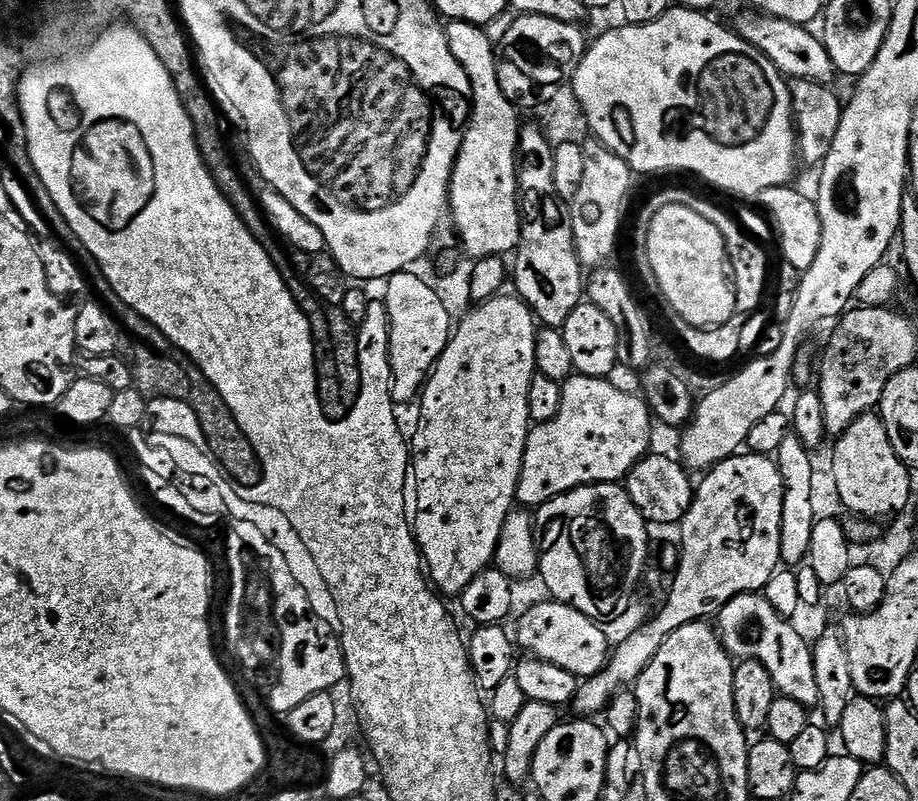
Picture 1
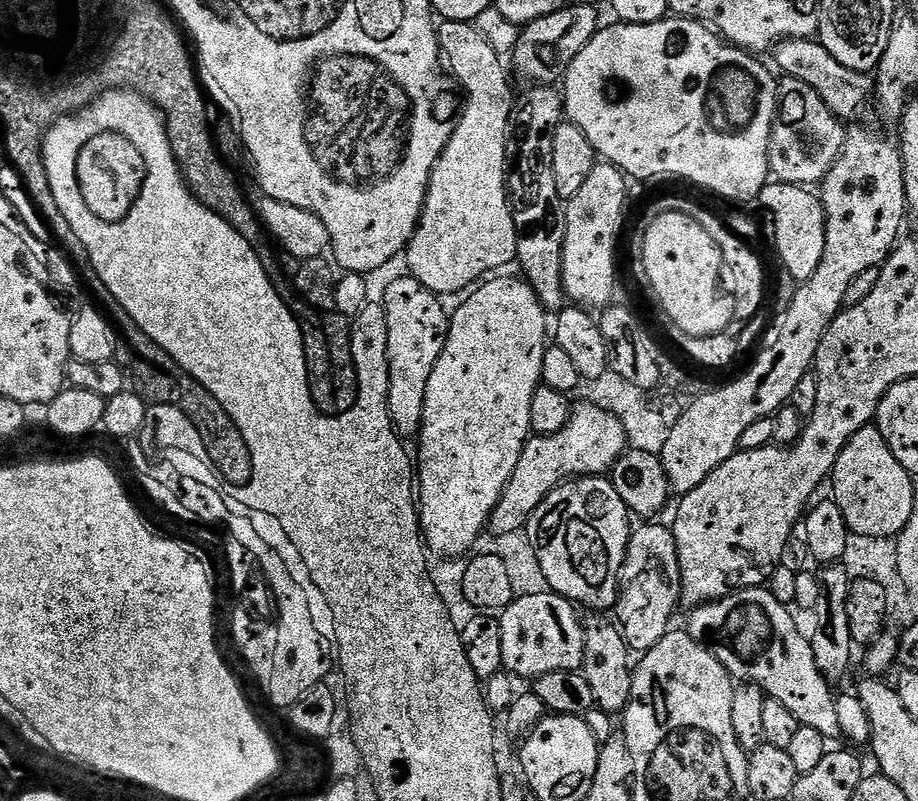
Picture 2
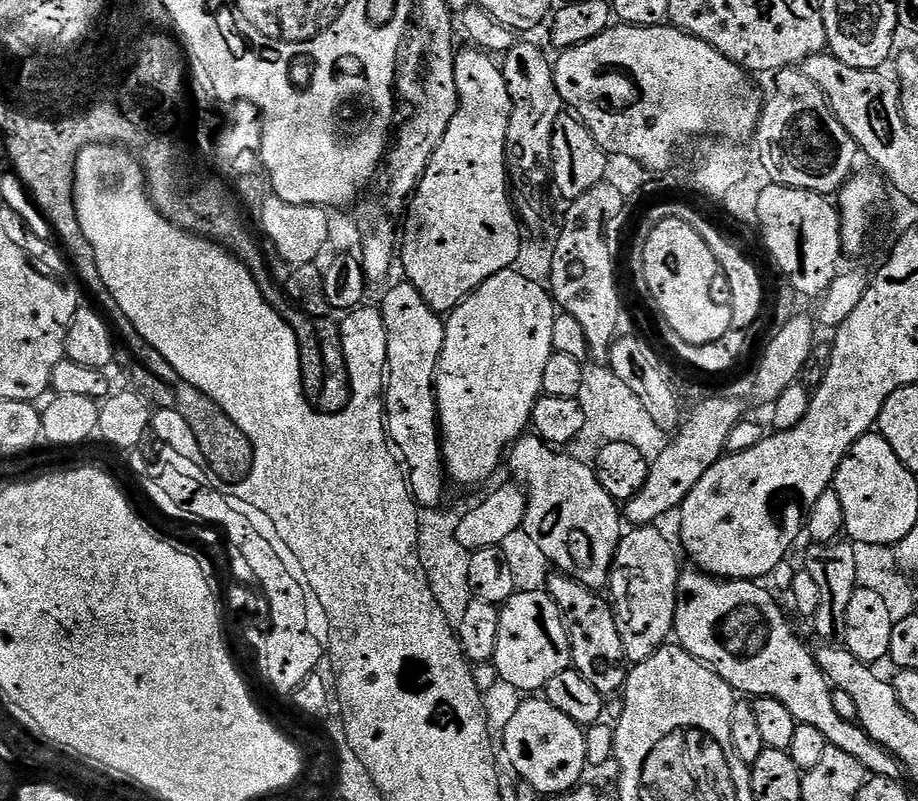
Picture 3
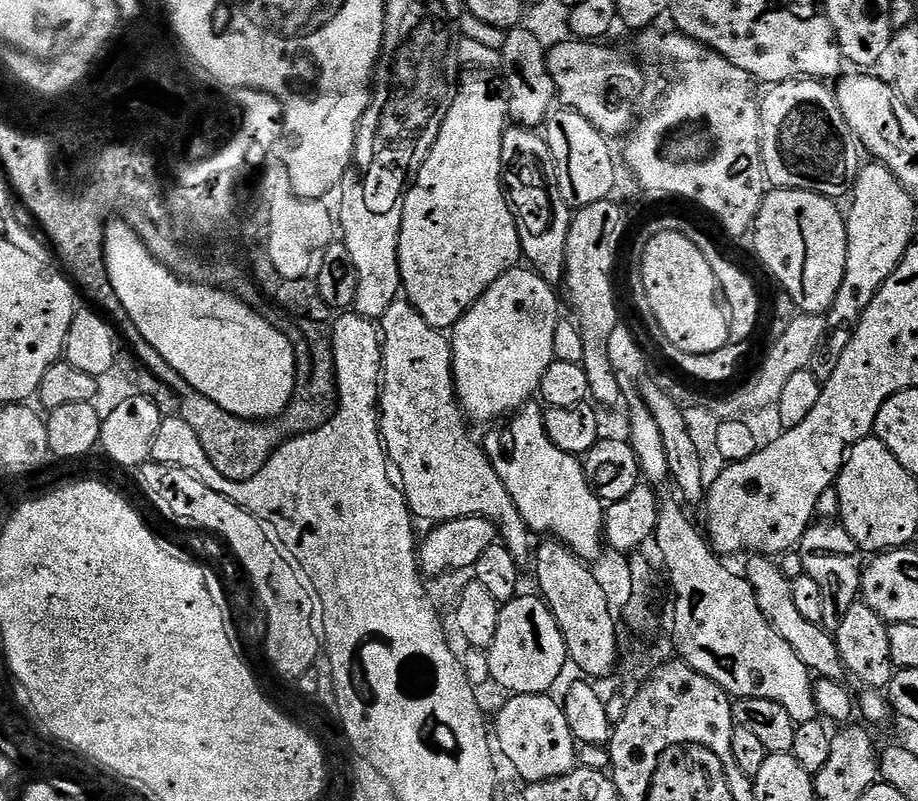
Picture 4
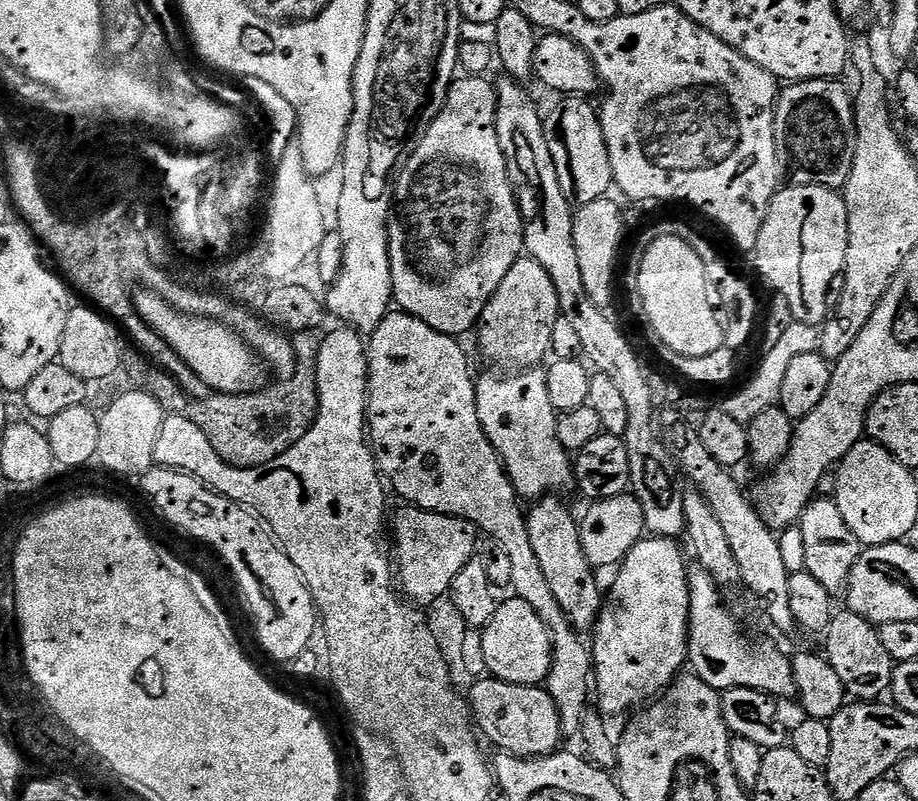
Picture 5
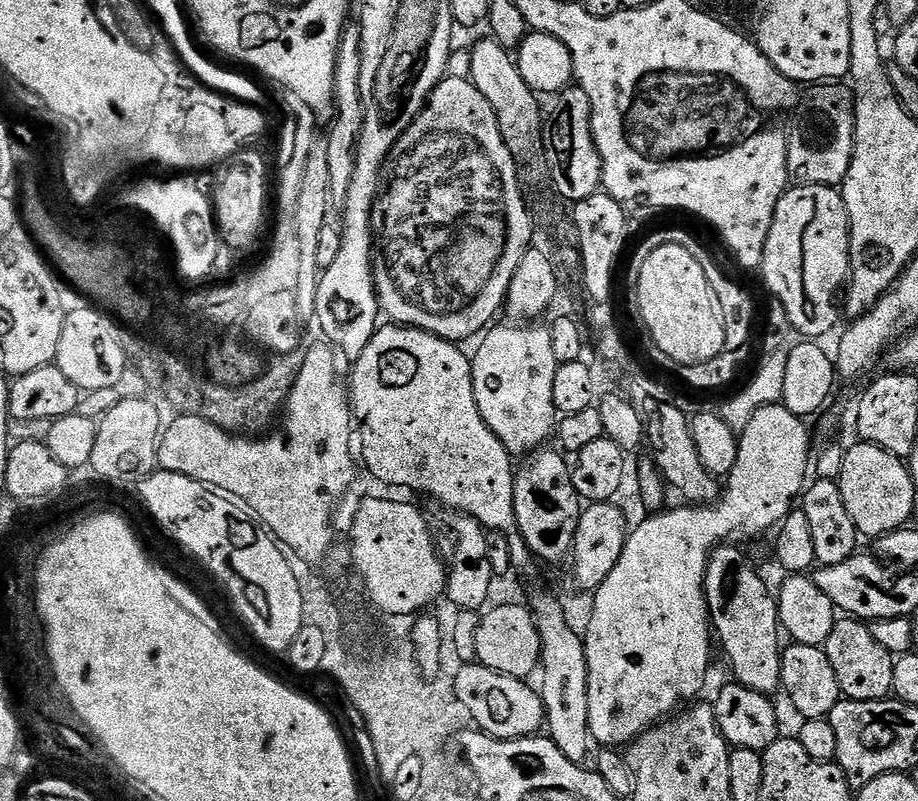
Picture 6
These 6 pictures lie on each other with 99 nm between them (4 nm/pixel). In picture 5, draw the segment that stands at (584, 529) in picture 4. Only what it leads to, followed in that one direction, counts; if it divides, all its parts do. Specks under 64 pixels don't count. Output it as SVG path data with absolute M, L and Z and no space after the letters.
M533 366L513 371L513 376L499 376L499 371L488 370L484 377L476 380L476 405L478 406L478 422L482 422L482 430L500 455L506 474L514 486L517 497L521 501L535 502L542 496L559 493L559 488L571 485L574 480L574 464L570 453L558 442L558 426L556 425L556 407L550 402L550 390L546 390L547 371L543 367Z

